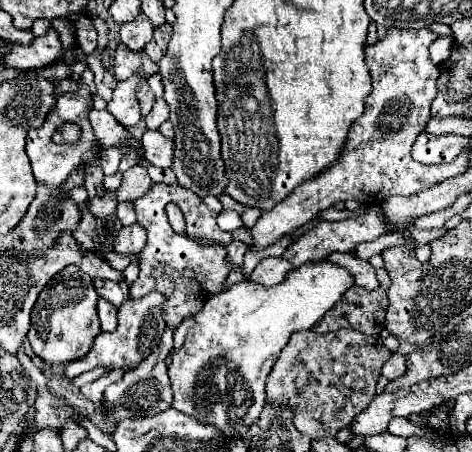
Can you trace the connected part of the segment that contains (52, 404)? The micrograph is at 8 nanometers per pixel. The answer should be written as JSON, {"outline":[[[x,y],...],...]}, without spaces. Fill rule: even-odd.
{"outline":[[[21,351],[21,355],[17,355],[21,365],[25,367],[25,371],[29,373],[29,377],[37,383],[37,429],[39,427],[57,427],[59,431],[63,429],[67,419],[79,419],[79,415],[75,413],[75,409],[71,405],[65,405],[61,401],[61,397],[55,397],[49,393],[47,389],[47,377],[33,365],[33,361]]]}

